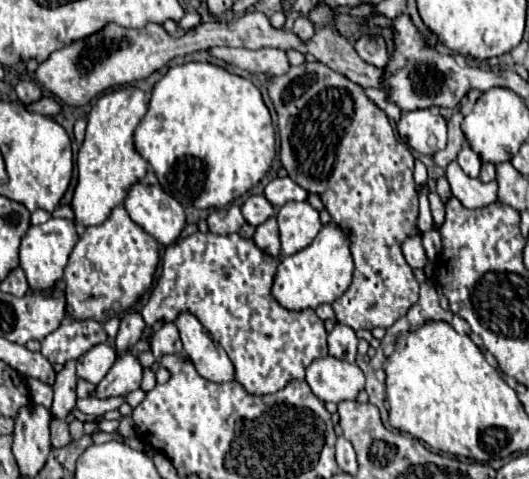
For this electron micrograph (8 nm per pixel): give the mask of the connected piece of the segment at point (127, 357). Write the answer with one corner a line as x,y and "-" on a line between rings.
124,354
116,360
110,372
98,382
94,396
96,398
112,398
112,396
126,396
140,388
142,380
142,366
138,364
134,354

